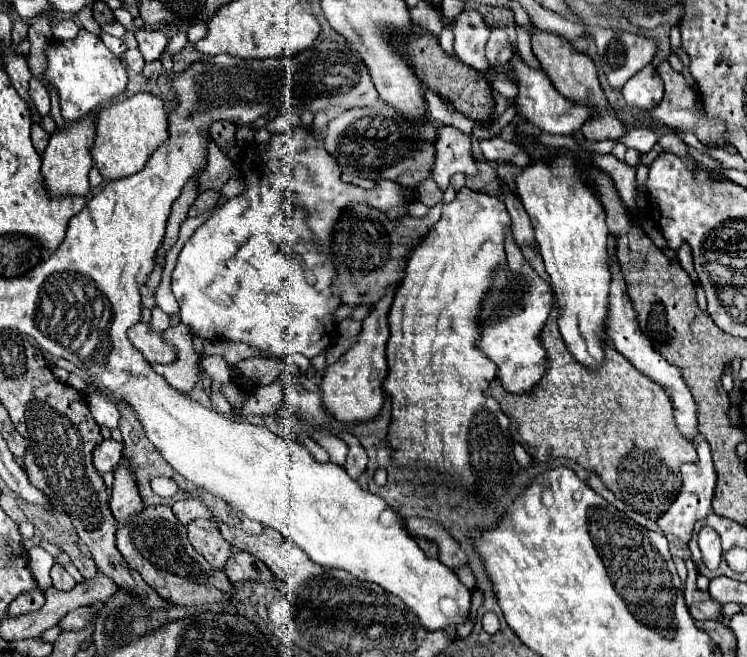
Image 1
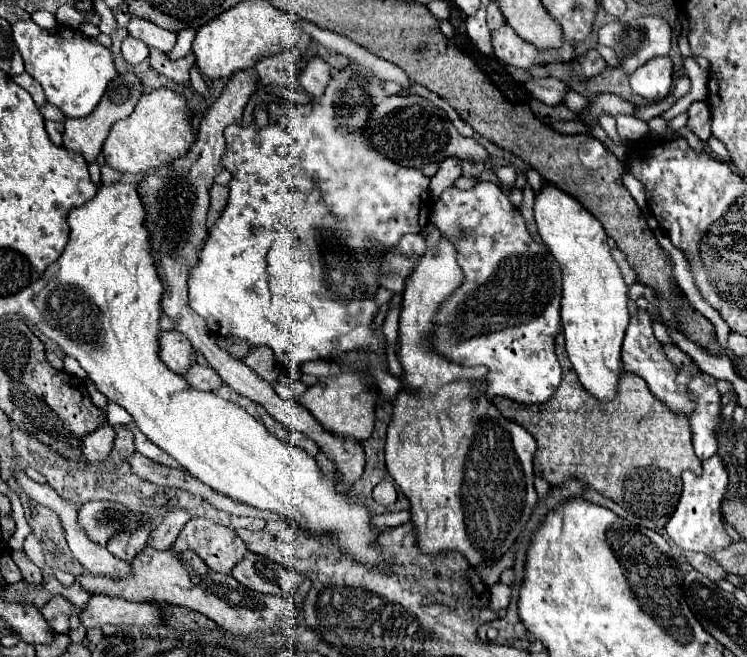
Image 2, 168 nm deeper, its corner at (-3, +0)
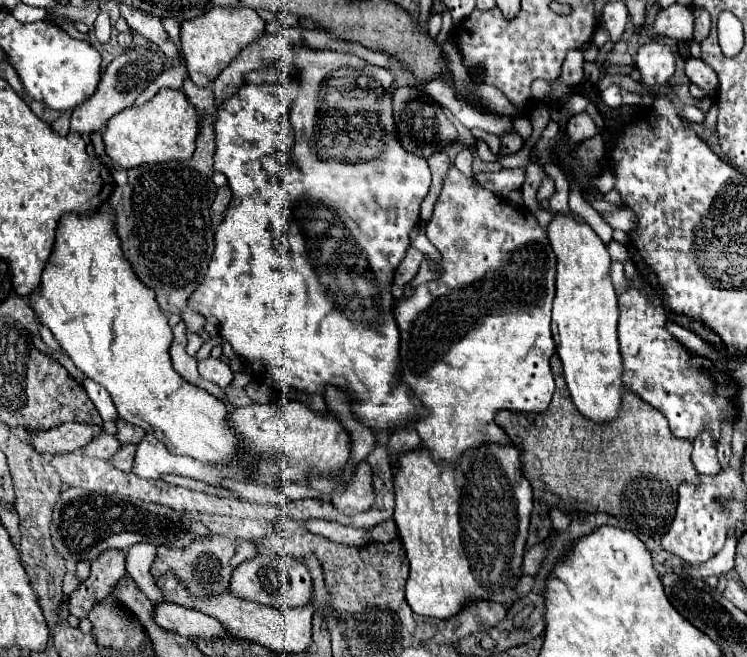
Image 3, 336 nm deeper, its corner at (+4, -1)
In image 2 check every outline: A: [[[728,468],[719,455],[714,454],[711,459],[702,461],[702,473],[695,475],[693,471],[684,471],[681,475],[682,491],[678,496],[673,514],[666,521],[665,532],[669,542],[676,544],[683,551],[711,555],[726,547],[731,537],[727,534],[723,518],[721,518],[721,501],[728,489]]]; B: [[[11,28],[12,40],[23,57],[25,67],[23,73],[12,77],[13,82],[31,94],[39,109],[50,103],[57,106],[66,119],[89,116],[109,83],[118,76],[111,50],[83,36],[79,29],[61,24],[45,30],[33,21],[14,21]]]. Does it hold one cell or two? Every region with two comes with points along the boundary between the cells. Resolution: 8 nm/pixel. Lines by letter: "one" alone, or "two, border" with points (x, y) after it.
A: one
B: two, border (26, 70), (42, 88), (47, 102)

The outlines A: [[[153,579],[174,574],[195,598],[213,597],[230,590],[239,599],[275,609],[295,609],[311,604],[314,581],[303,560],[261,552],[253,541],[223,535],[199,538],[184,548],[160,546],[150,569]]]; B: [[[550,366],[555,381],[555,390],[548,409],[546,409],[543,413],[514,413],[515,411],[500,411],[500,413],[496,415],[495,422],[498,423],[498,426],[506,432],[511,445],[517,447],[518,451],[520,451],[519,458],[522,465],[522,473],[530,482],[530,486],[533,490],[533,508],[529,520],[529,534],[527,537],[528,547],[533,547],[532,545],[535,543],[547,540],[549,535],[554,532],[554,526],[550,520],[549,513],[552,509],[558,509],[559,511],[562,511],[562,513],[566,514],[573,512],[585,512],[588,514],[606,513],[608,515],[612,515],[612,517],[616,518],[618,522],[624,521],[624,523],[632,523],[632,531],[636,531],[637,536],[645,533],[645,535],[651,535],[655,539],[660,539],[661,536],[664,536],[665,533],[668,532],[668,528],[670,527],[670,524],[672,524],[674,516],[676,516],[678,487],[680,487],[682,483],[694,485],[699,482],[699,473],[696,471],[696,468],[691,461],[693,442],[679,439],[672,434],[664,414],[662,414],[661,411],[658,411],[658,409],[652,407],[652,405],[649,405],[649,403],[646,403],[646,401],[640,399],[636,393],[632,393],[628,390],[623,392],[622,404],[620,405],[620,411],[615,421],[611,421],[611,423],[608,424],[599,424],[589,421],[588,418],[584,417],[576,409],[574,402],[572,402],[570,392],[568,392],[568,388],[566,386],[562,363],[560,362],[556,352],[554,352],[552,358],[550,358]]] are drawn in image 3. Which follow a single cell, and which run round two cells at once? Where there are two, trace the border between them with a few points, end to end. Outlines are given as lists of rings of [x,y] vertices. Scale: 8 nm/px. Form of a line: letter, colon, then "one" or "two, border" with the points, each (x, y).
A: two, border (260, 553), (242, 562), (231, 573), (229, 589)
B: one

